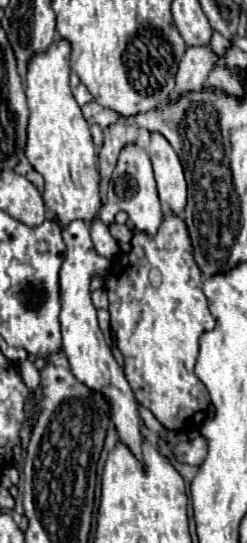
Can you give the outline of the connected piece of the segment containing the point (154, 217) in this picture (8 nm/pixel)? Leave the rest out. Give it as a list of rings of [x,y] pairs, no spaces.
[[[129,143],[121,149],[117,167],[111,175],[111,191],[107,193],[107,201],[99,211],[99,217],[103,219],[103,223],[109,226],[114,222],[115,215],[119,209],[127,211],[129,221],[133,227],[147,231],[149,235],[153,235],[159,229],[159,223],[163,219],[163,211],[161,211],[161,203],[157,197],[157,187],[155,187],[155,179],[153,179],[153,169],[151,169],[151,161],[147,151],[137,145],[137,143]]]

